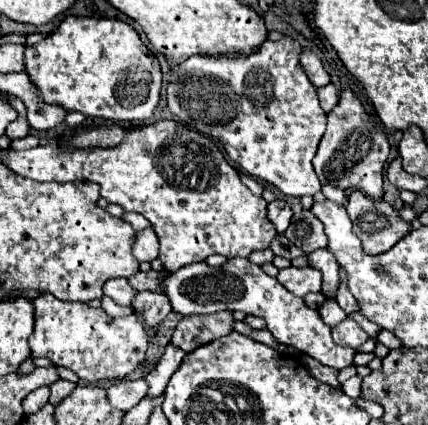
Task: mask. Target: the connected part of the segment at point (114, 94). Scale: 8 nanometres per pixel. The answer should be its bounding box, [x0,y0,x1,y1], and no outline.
[26,16,162,122]

